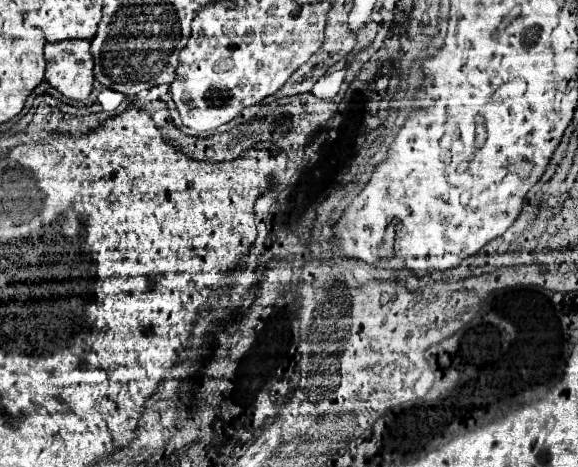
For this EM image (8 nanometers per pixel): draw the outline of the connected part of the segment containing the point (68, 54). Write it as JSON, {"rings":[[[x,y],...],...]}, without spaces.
{"rings":[[[87,40],[45,44],[45,80],[69,100],[85,100],[93,90],[93,58]]]}

